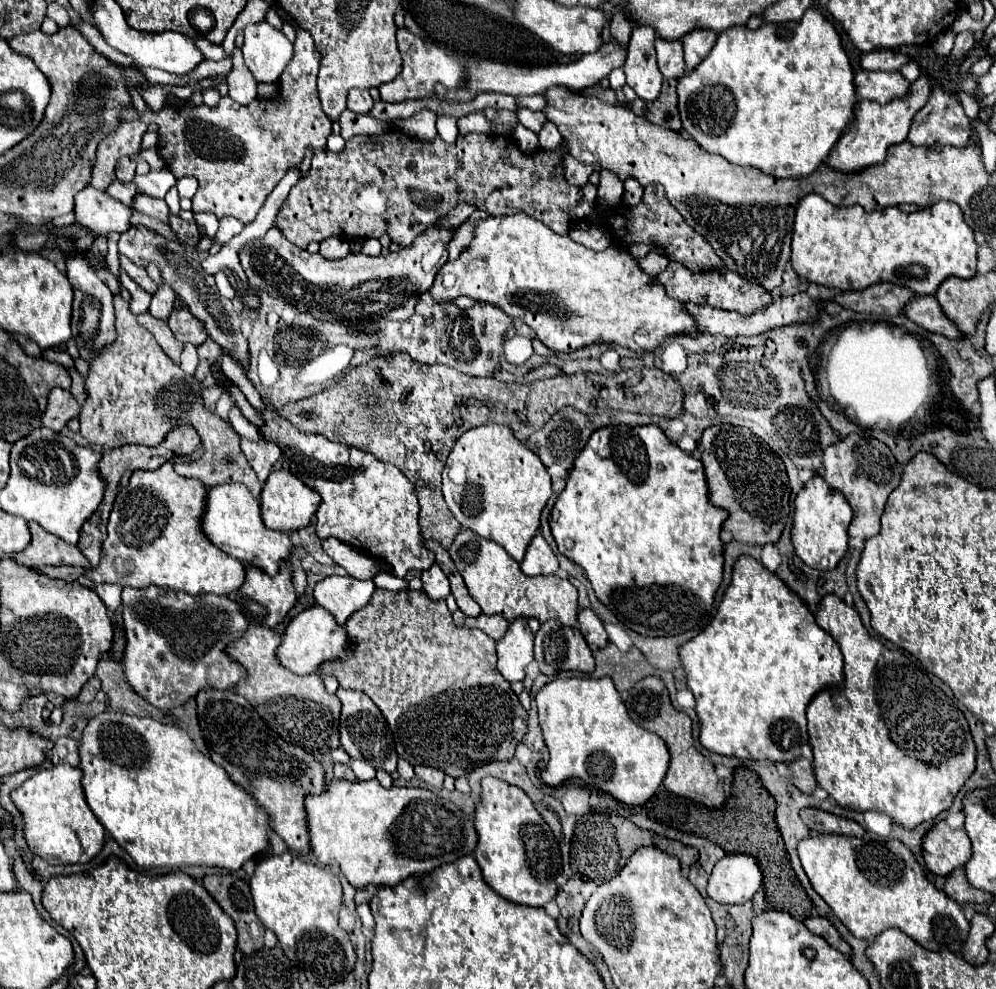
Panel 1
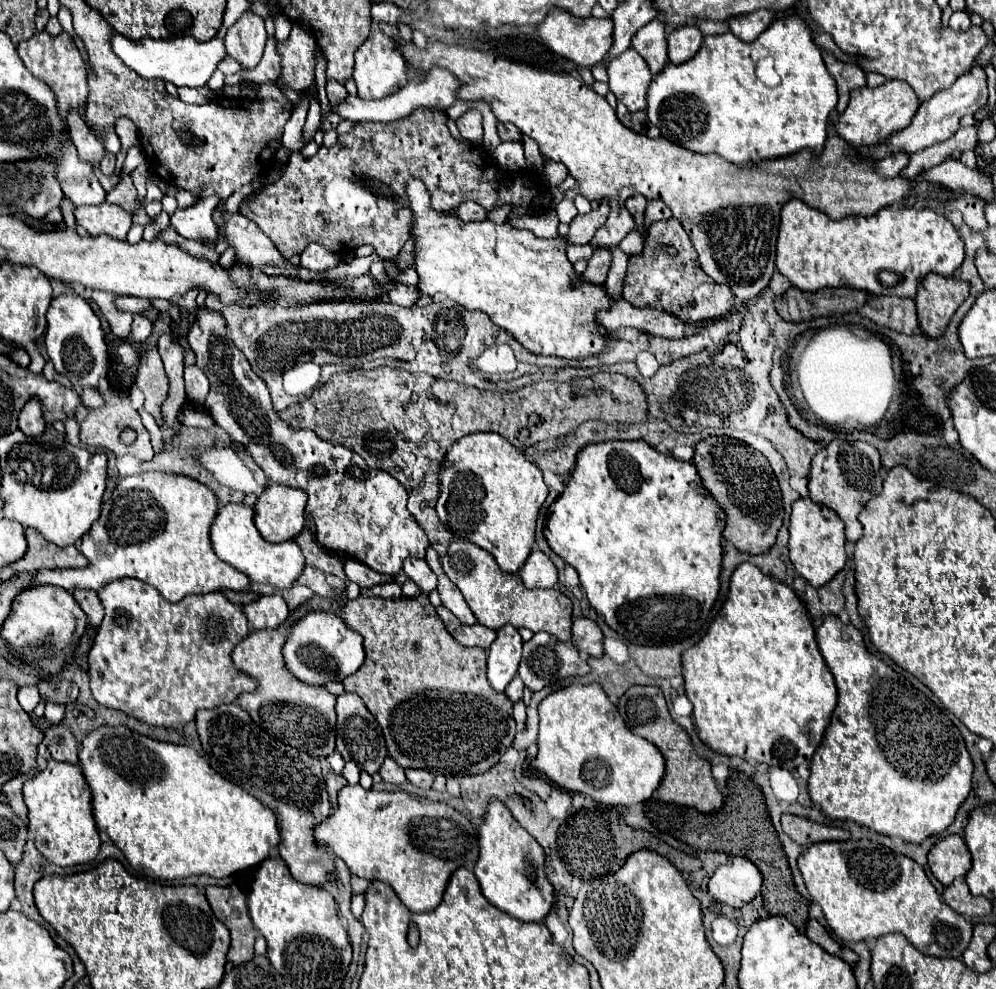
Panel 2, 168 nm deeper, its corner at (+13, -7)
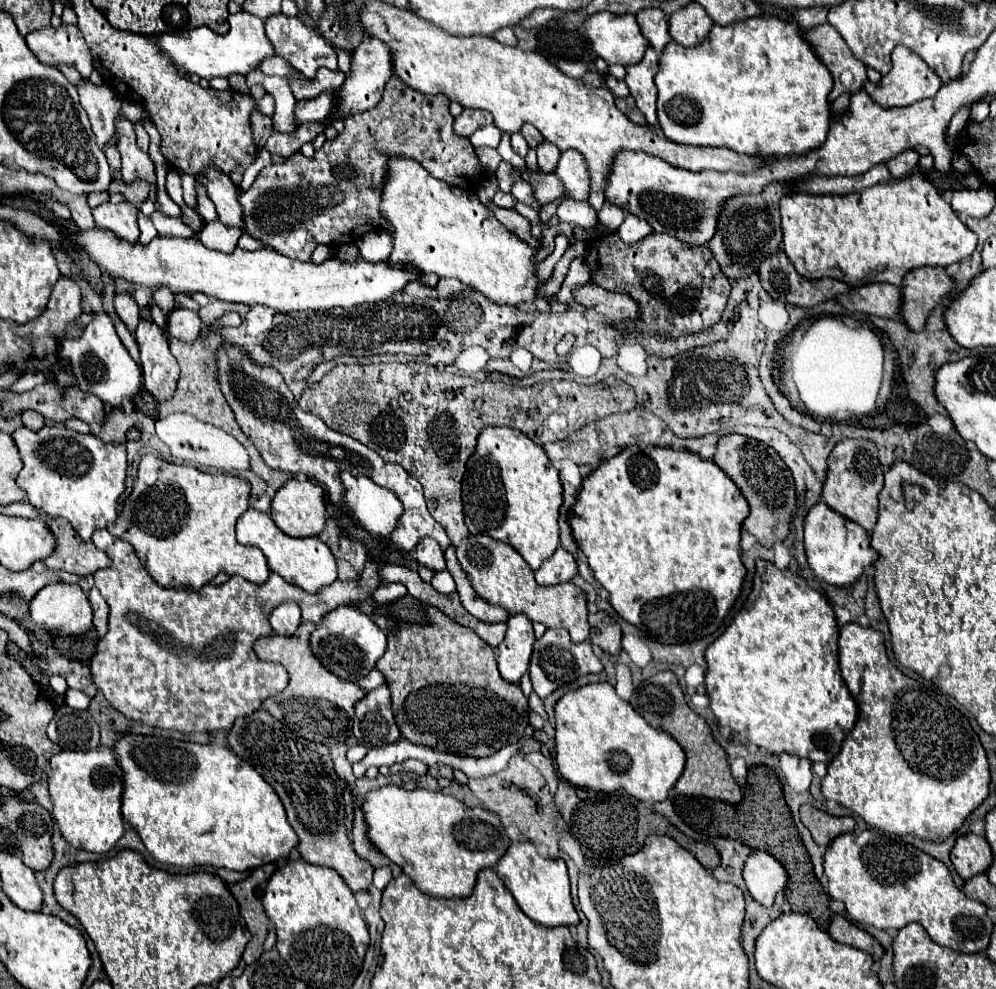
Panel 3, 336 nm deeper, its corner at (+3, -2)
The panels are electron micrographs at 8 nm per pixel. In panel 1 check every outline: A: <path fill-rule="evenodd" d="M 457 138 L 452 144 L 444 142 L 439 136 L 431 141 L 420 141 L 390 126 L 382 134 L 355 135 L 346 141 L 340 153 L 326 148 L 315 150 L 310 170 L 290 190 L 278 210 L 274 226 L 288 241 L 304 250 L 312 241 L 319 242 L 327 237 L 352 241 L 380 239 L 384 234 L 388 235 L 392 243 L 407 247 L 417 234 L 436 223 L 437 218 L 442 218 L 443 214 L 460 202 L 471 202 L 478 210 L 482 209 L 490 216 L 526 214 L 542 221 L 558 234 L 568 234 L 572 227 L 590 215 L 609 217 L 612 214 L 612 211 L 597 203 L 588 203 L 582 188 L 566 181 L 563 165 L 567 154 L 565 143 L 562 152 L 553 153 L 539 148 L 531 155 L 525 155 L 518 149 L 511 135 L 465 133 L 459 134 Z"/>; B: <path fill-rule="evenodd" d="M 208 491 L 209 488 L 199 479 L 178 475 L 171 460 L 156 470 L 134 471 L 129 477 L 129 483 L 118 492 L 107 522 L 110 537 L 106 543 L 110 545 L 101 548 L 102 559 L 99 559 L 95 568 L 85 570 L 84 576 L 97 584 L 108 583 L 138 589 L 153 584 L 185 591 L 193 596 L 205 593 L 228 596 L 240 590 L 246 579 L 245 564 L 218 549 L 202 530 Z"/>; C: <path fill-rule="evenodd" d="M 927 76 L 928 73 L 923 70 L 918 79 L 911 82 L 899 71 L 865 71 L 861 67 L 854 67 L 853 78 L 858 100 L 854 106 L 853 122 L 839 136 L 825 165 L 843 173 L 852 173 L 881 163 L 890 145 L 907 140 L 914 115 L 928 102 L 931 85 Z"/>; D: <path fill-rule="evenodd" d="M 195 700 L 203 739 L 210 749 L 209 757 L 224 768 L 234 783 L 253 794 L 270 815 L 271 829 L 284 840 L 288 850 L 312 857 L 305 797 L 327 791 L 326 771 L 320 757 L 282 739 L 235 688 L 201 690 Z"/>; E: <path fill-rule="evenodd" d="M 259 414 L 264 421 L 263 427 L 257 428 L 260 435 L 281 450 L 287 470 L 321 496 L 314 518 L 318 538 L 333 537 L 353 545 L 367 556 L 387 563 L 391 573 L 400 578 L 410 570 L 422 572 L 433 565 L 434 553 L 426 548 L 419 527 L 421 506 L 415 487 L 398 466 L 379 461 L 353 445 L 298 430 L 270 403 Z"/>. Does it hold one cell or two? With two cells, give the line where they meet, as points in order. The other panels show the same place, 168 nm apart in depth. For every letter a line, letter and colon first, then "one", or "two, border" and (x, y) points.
A: one
B: one
C: two, border (910, 81), (903, 95), (896, 95), (883, 104), (867, 98), (858, 99)
D: one
E: one

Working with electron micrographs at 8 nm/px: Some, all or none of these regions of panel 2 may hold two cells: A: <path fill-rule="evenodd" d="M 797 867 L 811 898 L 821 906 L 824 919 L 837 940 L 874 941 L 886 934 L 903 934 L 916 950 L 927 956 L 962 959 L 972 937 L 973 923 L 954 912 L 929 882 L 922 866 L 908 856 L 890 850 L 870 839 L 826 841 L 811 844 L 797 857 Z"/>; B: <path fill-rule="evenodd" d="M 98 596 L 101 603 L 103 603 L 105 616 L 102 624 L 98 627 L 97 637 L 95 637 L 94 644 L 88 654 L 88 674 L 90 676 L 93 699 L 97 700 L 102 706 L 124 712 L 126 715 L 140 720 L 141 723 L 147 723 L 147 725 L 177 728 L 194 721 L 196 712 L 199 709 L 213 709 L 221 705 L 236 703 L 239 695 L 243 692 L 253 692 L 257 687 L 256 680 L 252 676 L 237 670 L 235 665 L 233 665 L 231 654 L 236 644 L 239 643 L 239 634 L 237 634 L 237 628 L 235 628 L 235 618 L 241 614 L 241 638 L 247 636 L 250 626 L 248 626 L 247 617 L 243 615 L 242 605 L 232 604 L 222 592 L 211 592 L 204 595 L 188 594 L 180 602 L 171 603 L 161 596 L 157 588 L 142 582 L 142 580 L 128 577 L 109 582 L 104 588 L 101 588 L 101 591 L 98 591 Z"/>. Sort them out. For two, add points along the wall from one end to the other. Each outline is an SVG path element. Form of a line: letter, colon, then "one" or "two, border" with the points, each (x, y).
A: one
B: one

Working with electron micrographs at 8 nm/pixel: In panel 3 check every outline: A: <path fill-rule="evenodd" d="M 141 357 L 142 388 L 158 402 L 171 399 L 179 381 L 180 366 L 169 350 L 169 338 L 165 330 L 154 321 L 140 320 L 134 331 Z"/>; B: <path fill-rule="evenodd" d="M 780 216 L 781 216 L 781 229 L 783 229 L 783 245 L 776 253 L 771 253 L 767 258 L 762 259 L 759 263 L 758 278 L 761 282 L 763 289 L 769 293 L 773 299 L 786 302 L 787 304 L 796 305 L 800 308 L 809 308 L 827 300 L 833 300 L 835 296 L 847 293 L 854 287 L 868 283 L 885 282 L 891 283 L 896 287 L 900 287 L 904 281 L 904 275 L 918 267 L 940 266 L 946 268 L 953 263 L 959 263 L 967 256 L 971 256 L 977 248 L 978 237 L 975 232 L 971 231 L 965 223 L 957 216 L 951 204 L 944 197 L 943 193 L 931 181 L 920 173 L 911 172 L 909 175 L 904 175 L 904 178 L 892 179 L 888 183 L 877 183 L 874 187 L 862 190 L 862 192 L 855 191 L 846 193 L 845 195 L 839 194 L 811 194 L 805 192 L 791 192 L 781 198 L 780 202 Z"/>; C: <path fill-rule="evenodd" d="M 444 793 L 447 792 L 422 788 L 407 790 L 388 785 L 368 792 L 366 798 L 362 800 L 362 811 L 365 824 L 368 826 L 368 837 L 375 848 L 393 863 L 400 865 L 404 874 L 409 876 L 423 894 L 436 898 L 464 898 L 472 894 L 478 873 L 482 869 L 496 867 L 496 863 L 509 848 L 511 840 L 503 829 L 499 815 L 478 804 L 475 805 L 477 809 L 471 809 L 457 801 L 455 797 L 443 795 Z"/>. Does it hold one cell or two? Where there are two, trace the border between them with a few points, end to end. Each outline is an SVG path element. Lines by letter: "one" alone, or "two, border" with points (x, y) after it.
A: one
B: two, border (781, 249), (794, 268), (803, 276), (812, 279), (832, 277), (843, 280), (852, 287)
C: one

